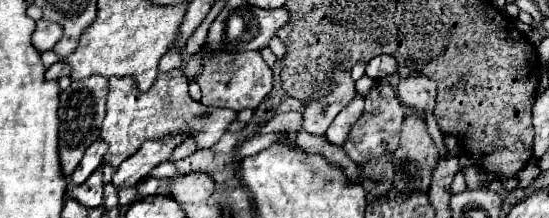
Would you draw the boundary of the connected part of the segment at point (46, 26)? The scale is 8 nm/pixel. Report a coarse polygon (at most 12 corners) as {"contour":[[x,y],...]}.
{"contour":[[38,20],[32,44],[52,50],[62,38],[62,26],[50,20]]}

